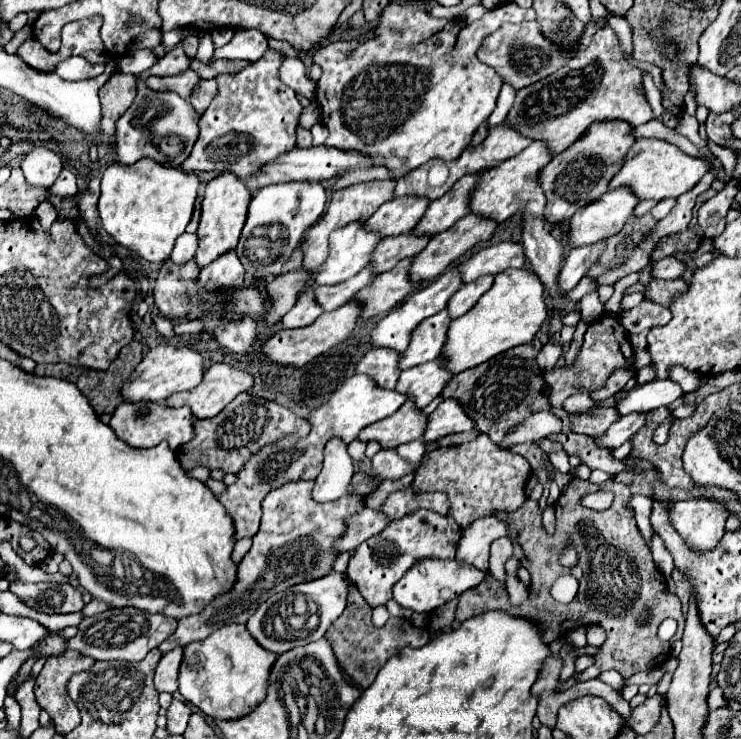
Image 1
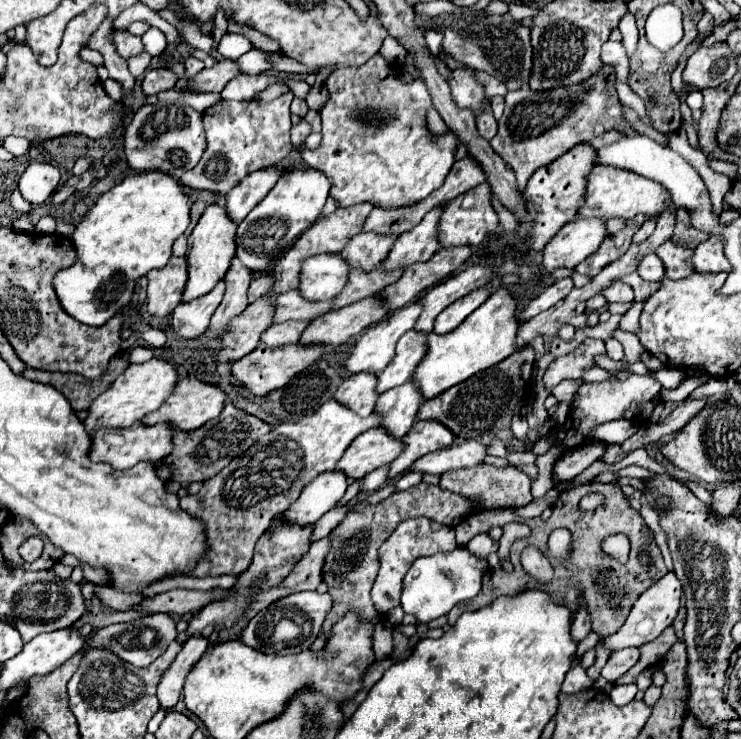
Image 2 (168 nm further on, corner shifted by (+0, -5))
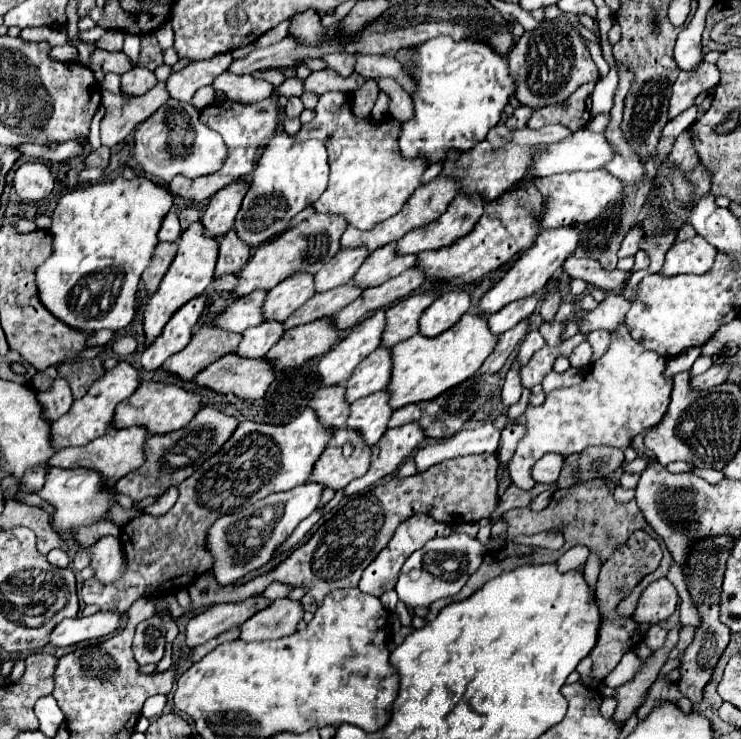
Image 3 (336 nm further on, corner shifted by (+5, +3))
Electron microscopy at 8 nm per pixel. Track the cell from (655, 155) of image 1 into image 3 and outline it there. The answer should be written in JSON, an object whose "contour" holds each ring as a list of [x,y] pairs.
{"contour":[[[605,168],[591,170],[591,172],[563,172],[549,178],[537,178],[535,186],[545,196],[545,212],[541,214],[541,228],[559,228],[559,226],[573,226],[579,222],[595,220],[603,210],[611,204],[621,202],[623,198],[623,184]]]}

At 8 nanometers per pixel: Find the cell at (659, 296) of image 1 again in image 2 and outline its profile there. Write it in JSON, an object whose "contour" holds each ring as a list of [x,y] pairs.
{"contour":[[[632,272],[632,274],[628,274],[628,276],[622,276],[620,282],[628,284],[628,286],[634,290],[634,300],[638,300],[638,302],[640,302],[640,300],[648,300],[648,298],[660,288],[658,282],[646,282],[646,280],[642,280],[636,272]]]}

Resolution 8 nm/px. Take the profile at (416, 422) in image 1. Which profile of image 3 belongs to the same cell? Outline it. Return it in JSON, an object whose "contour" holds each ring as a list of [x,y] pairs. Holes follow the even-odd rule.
{"contour":[[[339,428],[331,438],[331,444],[323,450],[323,456],[315,464],[315,472],[311,474],[311,482],[321,482],[333,490],[345,488],[351,480],[363,476],[371,464],[371,446],[363,440],[357,430]],[[345,442],[355,446],[349,458],[343,456],[341,448]]]}

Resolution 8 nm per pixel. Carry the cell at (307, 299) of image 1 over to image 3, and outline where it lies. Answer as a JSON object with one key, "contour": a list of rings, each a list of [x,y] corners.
{"contour":[[[267,320],[259,326],[247,328],[243,332],[243,340],[241,340],[241,344],[237,346],[235,352],[239,356],[247,356],[247,358],[261,358],[269,352],[271,346],[275,346],[281,340],[283,334],[285,334],[283,322]]]}

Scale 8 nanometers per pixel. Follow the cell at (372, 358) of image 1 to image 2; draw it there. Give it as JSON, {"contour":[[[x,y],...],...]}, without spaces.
{"contour":[[[360,372],[354,376],[348,376],[340,388],[334,394],[334,400],[344,404],[346,408],[352,408],[358,416],[370,416],[374,410],[374,402],[378,398],[378,392],[374,390],[376,376],[368,372]]]}

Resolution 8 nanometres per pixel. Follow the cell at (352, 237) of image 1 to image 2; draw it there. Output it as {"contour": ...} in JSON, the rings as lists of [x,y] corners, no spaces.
{"contour":[[[320,254],[304,262],[298,292],[310,302],[334,298],[348,280],[350,266],[340,254]]]}

